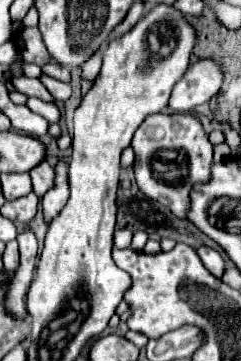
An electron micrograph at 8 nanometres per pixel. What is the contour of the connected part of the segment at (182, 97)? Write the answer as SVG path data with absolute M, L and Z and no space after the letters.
M193 60L185 76L175 84L167 108L177 114L193 112L219 92L221 80L223 74L213 60Z

